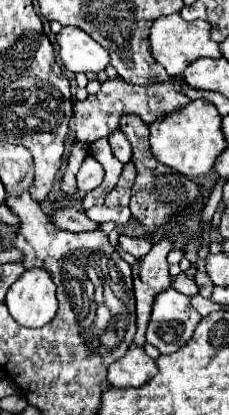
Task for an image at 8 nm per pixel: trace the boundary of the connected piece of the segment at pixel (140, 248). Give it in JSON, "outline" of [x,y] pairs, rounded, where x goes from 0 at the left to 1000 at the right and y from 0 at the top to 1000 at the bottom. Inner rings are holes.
{"outline":[[[528,564],[520,583],[541,605],[581,614],[594,624],[633,617],[668,593],[664,573],[563,571]]]}

